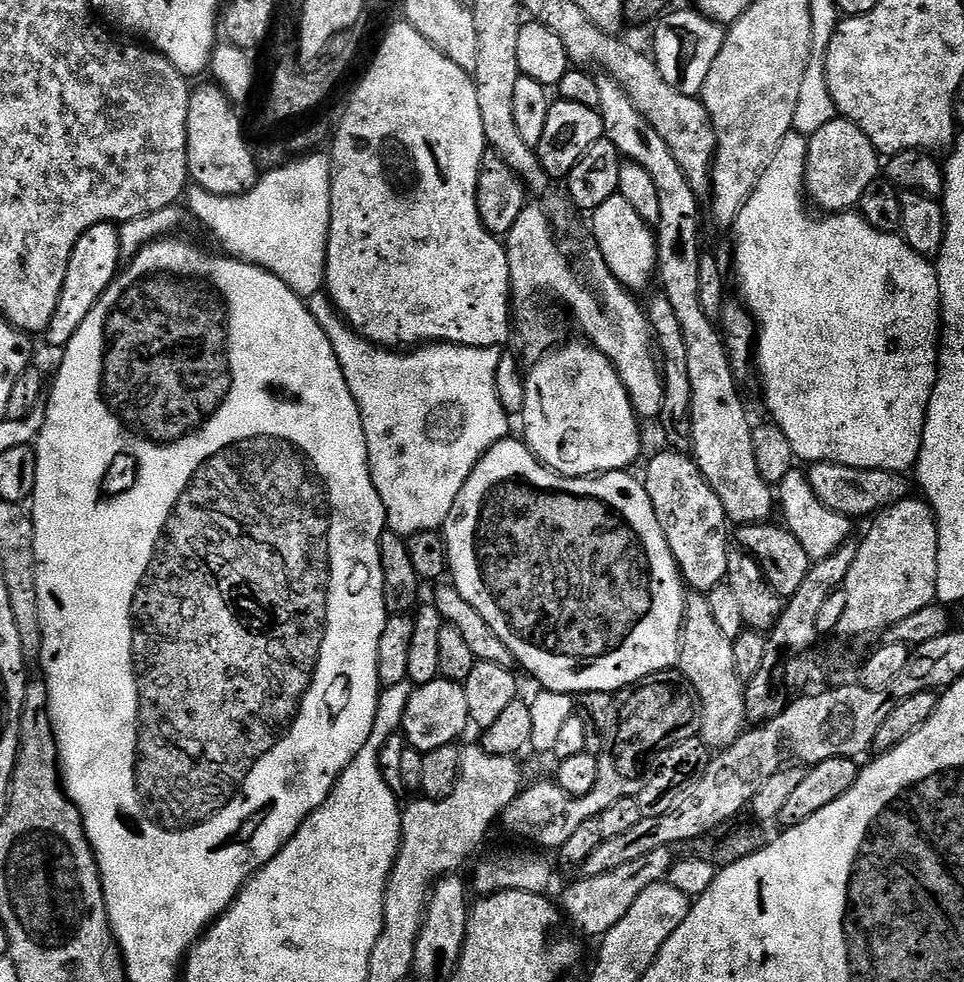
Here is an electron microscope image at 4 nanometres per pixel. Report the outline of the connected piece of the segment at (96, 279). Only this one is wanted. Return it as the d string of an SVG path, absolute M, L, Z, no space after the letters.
M114 224L90 226L82 238L74 246L70 254L70 266L66 270L66 282L62 282L62 294L58 298L58 310L54 310L54 318L50 318L46 329L48 344L56 350L63 350L78 334L78 326L86 322L86 314L94 310L98 298L112 284L116 273L121 271L122 261L119 256L119 227Z

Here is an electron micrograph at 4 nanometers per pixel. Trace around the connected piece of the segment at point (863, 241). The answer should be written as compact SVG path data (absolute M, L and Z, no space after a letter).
M790 134L778 146L778 150L774 154L774 158L766 167L764 172L758 178L758 182L754 186L754 190L750 194L750 198L742 206L742 210L738 214L736 223L731 225L730 232L736 239L736 280L740 283L740 296L745 308L752 314L753 320L758 325L758 343L754 349L754 364L760 368L760 380L764 383L764 404L768 407L771 423L777 424L782 430L782 434L786 434L786 438L792 447L793 457L797 461L808 460L807 462L823 462L826 464L841 464L842 466L854 466L855 468L877 468L878 470L886 470L887 472L898 472L901 474L915 469L916 460L920 457L920 447L922 446L922 434L924 433L924 423L926 422L926 414L928 413L928 403L932 397L932 391L936 385L936 361L938 359L938 349L940 347L940 334L942 331L942 321L940 319L940 287L938 286L938 278L936 277L936 265L929 257L918 254L914 250L910 250L910 246L906 246L906 242L902 237L894 232L879 232L874 230L872 226L867 224L860 215L855 211L838 212L835 214L821 215L818 217L808 217L808 212L804 209L806 205L806 189L804 187L804 163L808 157L808 141L799 134Z

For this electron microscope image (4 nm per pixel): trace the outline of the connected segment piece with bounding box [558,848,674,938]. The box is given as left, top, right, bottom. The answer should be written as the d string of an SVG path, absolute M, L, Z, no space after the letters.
M672 848L650 850L650 854L642 854L642 858L634 858L634 862L626 862L618 866L618 870L610 870L597 876L581 875L558 899L559 907L568 915L572 928L584 936L603 938L618 922L622 922L626 910L634 906L634 898L642 894L650 886L667 881L668 871L674 859Z

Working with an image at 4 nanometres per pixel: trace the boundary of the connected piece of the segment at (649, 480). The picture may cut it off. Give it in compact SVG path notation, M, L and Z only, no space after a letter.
M680 450L667 451L649 462L642 483L685 585L691 591L707 594L726 580L730 521L722 502L718 502L718 494L714 494L691 455Z

